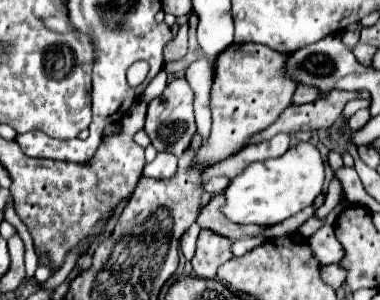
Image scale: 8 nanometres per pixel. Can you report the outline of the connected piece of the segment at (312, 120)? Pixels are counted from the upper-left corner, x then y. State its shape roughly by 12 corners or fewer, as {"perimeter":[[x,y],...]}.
{"perimeter":[[333,91],[309,105],[291,105],[253,137],[329,129],[341,115],[349,93]]}

